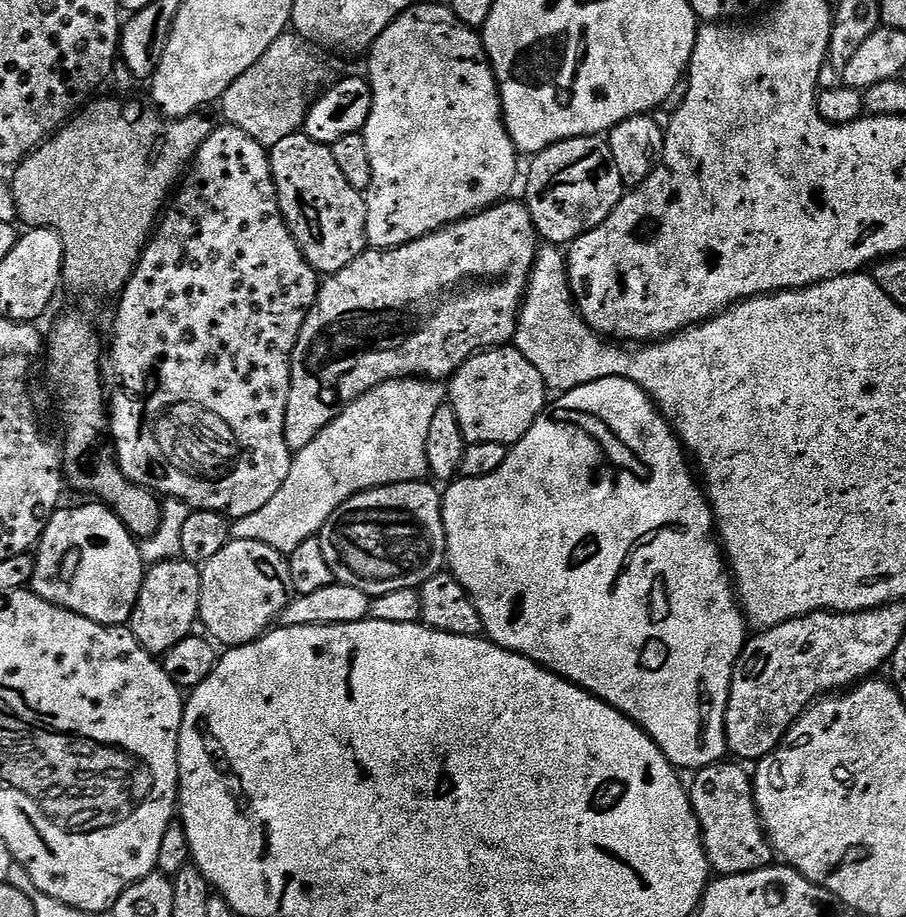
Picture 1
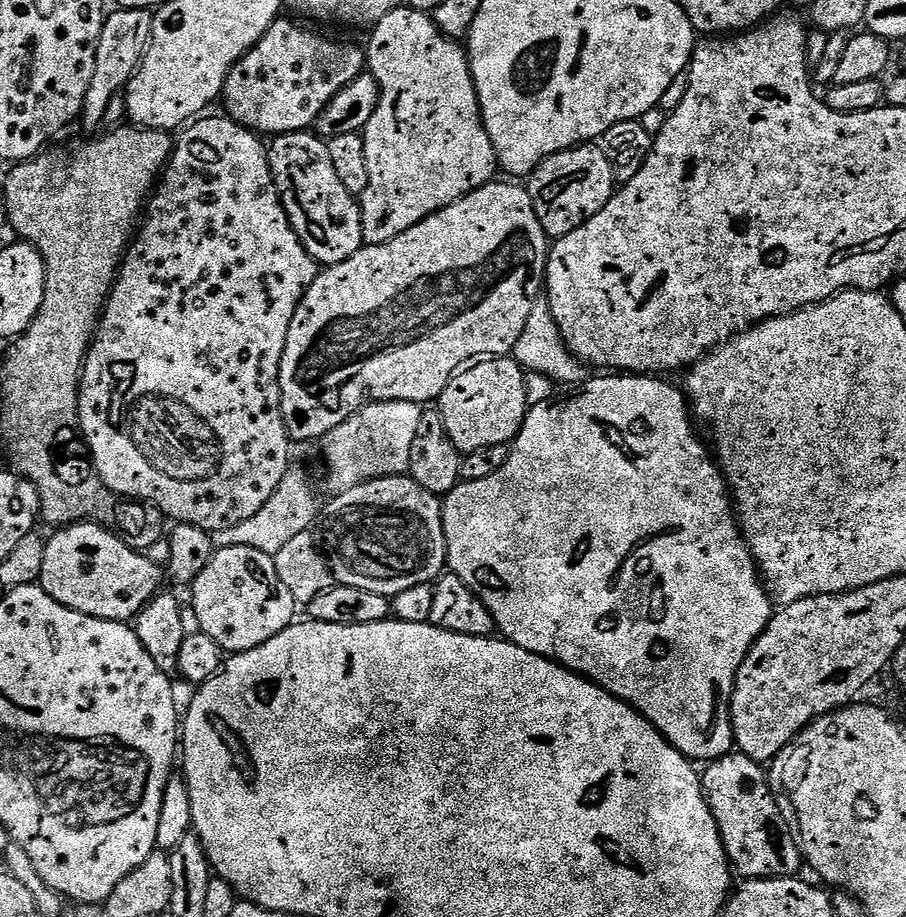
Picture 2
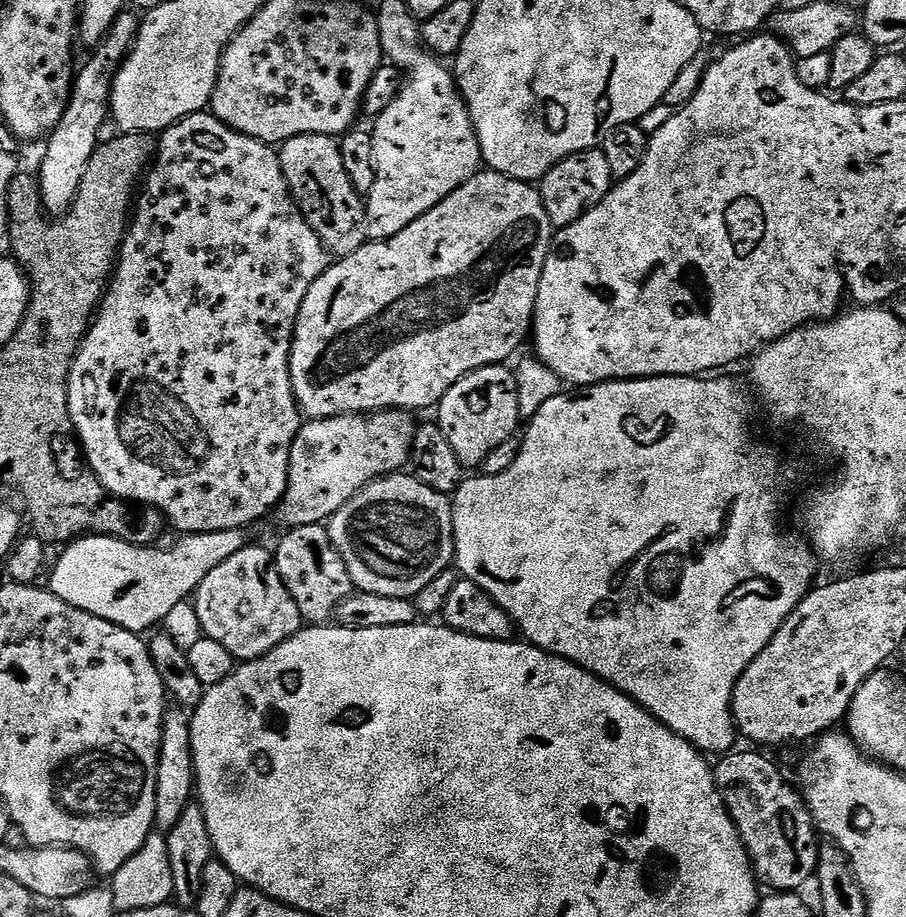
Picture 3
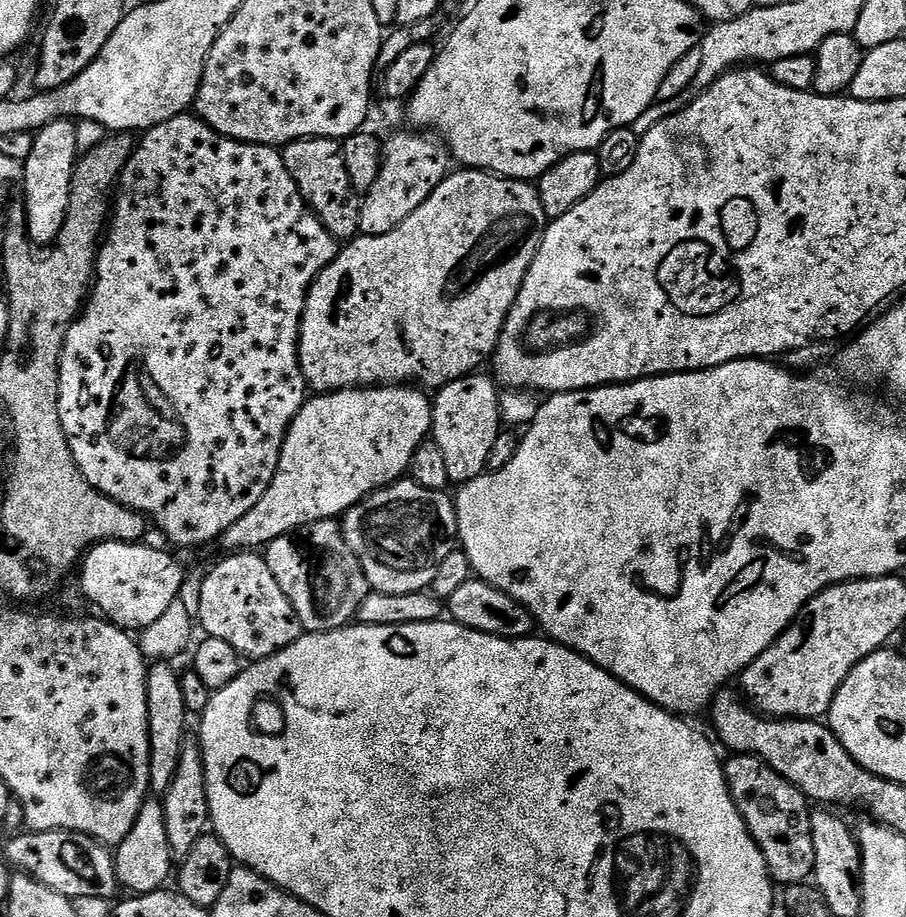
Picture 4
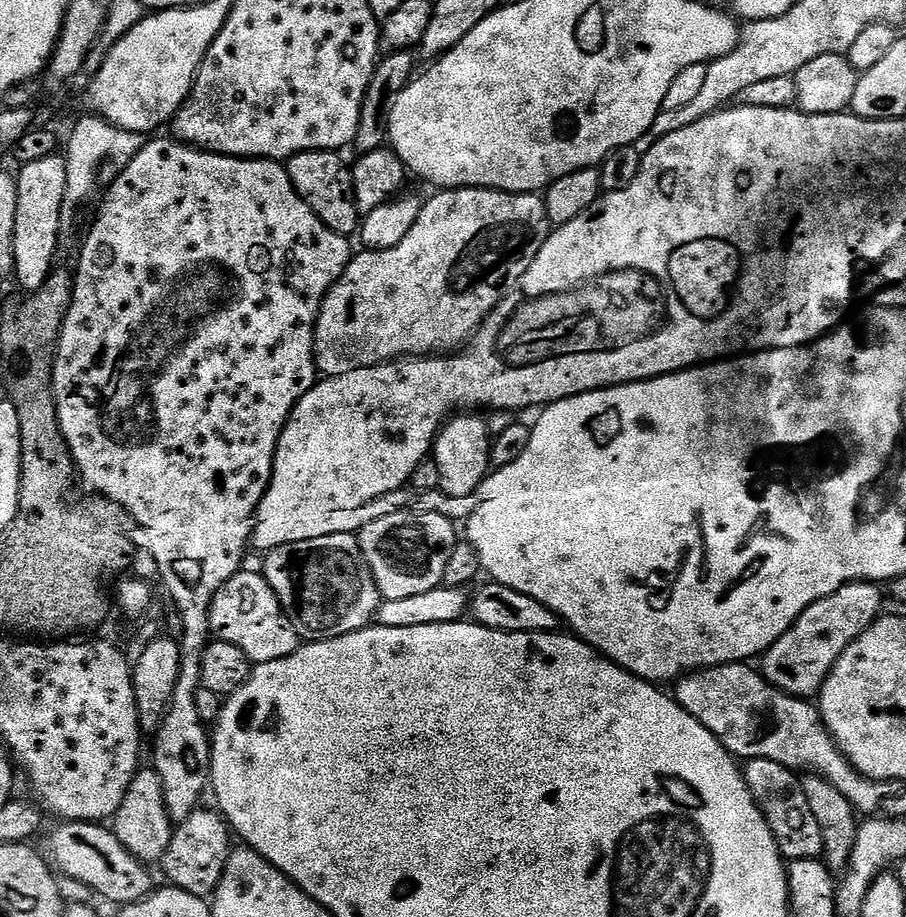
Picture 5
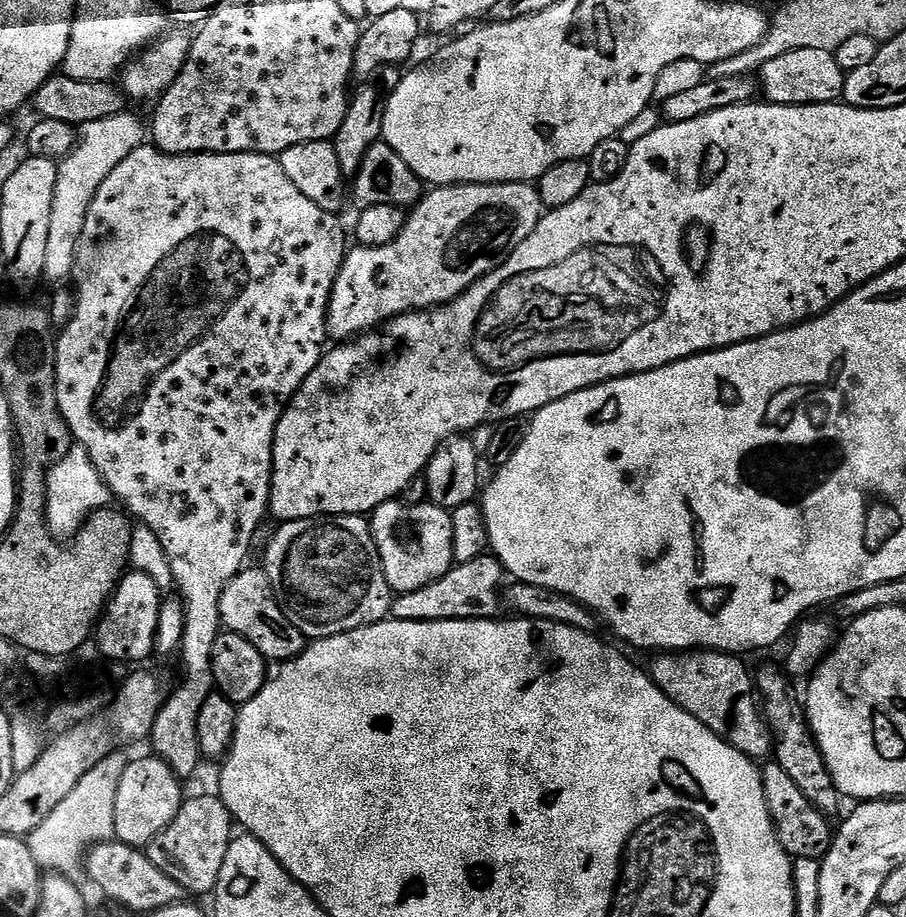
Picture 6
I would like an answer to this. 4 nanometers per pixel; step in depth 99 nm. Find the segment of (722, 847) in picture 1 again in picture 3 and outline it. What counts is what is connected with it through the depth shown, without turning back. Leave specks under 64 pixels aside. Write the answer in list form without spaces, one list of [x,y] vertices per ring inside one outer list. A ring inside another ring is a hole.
[[[733,750],[723,758],[717,759],[714,764],[716,789],[720,791],[720,798],[724,801],[732,820],[736,823],[736,830],[740,835],[740,841],[748,852],[748,858],[752,861],[752,871],[761,885],[764,884],[776,894],[792,894],[804,883],[811,881],[816,875],[816,866],[820,862],[820,848],[818,832],[812,822],[812,816],[808,812],[808,806],[803,795],[800,796],[784,781],[784,776],[763,756],[763,751],[739,752]]]

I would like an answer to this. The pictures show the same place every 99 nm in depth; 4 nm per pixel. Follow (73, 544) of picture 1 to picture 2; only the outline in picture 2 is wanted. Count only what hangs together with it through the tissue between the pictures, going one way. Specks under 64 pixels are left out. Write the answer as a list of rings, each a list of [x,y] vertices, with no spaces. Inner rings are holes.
[[[85,522],[64,526],[53,532],[56,533],[52,537],[49,535],[46,540],[45,561],[42,562],[38,583],[67,608],[73,608],[82,614],[103,620],[132,622],[161,591],[160,583],[164,580],[165,569],[155,564],[143,551],[125,544],[121,537],[104,525]]]

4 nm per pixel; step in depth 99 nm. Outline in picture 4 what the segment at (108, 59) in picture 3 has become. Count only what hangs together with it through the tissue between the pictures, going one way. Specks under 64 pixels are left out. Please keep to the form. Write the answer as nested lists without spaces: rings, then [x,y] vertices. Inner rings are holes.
[[[71,119],[55,120],[34,136],[34,150],[30,158],[23,161],[24,175],[24,209],[28,223],[28,237],[33,245],[51,246],[55,244],[62,226],[66,222],[66,214],[70,206],[72,193],[72,176],[76,173],[76,128]]]

